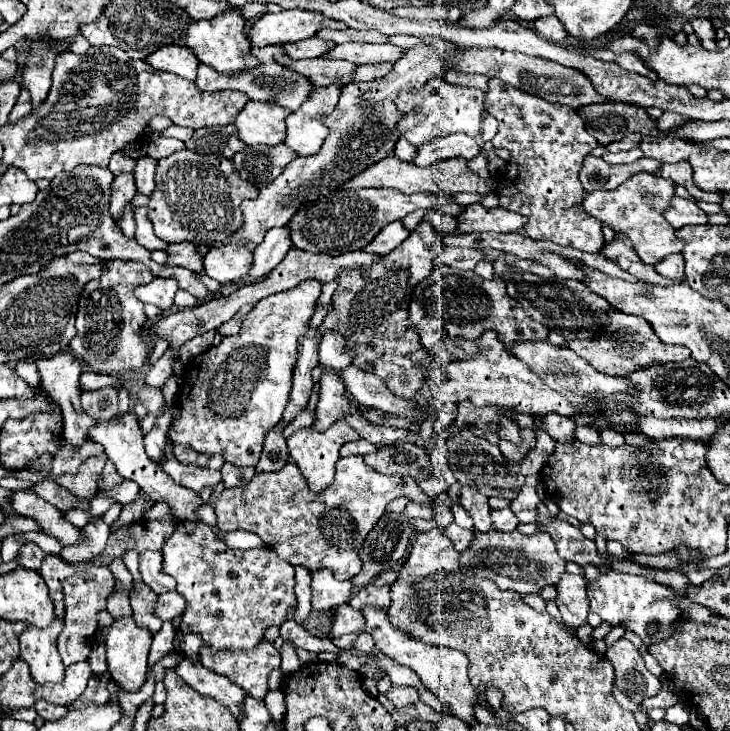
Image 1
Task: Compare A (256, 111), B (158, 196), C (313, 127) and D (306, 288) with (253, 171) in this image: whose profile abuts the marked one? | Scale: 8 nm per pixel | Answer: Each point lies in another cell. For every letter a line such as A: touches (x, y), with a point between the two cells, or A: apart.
A: touches (266, 144)
B: touches (242, 177)
C: touches (291, 148)
D: apart

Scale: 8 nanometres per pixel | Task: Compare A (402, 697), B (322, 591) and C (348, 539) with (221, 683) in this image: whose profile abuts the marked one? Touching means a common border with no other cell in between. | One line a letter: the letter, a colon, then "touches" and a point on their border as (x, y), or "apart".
A: apart
B: apart
C: apart

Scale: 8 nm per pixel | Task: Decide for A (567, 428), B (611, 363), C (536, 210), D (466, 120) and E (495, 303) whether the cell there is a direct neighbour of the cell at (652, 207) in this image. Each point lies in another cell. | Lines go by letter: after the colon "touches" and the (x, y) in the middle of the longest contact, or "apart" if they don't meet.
A: apart
B: apart
C: touches (587, 212)
D: apart
E: apart

